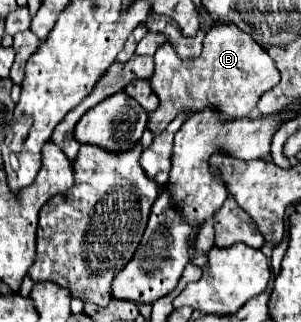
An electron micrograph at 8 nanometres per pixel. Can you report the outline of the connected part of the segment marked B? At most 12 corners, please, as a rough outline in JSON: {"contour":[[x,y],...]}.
{"contour":[[215,23],[199,57],[157,49],[159,135],[179,111],[251,115],[279,69],[249,33]]}

